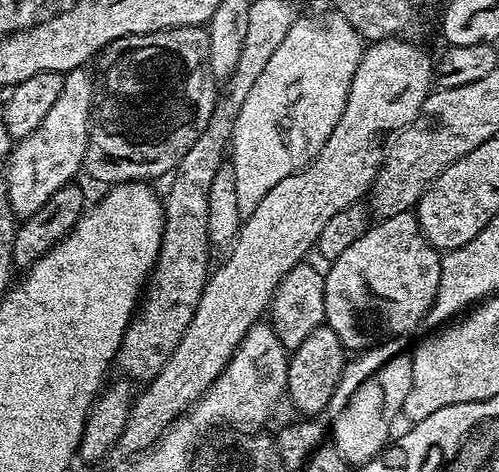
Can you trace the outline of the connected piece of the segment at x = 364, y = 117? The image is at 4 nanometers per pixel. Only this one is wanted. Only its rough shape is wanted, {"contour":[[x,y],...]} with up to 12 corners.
{"contour":[[369,43],[346,110],[211,269],[135,397],[119,447],[147,452],[222,374],[326,222],[360,204],[434,60]]}

